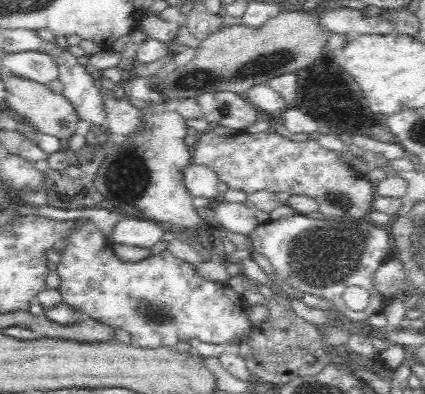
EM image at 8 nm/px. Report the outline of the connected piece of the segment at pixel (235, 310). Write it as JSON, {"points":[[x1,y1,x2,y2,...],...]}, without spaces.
{"points":[[86,219,75,222,77,229,69,239,67,249,61,253,62,262,57,265,57,272,61,276,61,286,58,289,65,304,79,311,83,318,94,319,98,323,113,326,114,329,127,331,133,337,133,345,143,349,173,347,191,337,203,343,233,348,246,343,253,334,254,326,246,313,244,297,235,295,226,282,207,281,199,277,193,265,166,251,136,263,121,262,115,256,111,242,101,236,93,222]]}

